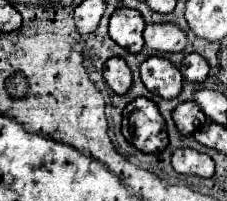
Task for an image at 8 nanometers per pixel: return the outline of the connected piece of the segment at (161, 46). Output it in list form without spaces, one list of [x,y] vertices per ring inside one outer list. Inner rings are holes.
[[[148,24],[144,30],[146,48],[158,52],[182,52],[186,34],[176,24]]]

